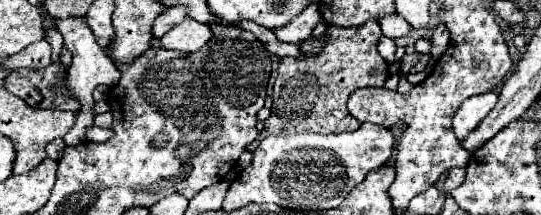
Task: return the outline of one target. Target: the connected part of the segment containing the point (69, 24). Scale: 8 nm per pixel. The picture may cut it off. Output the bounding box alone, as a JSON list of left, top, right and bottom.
[54,16,120,146]

